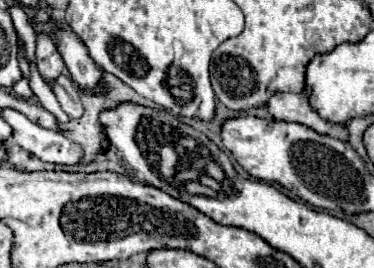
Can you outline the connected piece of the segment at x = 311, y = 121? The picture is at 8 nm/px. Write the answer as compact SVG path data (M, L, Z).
M276 92L276 96L270 98L268 102L268 112L276 120L284 122L298 122L308 128L312 128L318 134L338 138L342 142L348 140L348 128L346 124L336 124L330 120L324 120L308 102L306 96L302 94L292 94L292 92Z

